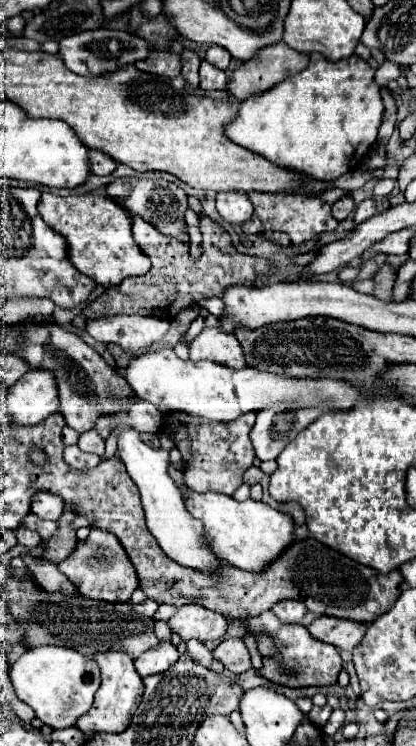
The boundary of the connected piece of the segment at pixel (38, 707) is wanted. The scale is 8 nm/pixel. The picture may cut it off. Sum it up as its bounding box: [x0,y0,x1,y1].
[11,645,99,729]

